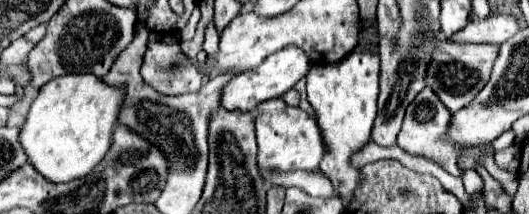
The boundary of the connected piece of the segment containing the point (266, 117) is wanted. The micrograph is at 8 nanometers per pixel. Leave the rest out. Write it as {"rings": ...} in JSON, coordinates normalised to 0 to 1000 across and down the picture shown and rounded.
{"rings":[[[535,458],[493,477],[482,514],[482,617],[490,673],[490,785],[520,785],[520,794],[592,794],[603,776],[611,710],[611,626],[603,626],[603,579],[592,542],[573,523],[569,505],[554,505],[539,486]]]}

